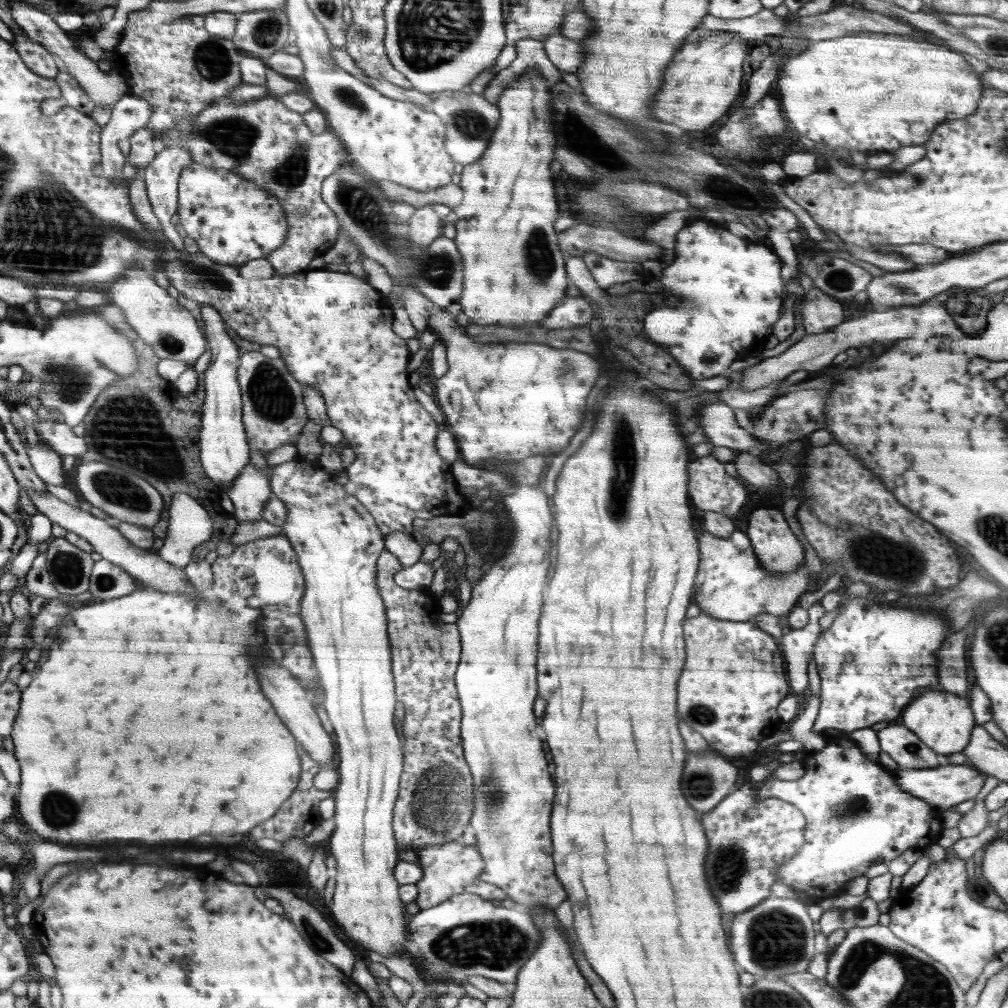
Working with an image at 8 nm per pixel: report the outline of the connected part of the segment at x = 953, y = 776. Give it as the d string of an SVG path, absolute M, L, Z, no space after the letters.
M940 764L938 768L930 768L930 770L896 770L888 769L888 772L896 778L896 783L902 786L904 791L927 801L933 807L945 811L951 807L966 802L966 800L974 799L974 796L982 790L986 774L980 774L980 770L974 770L971 765L963 764Z

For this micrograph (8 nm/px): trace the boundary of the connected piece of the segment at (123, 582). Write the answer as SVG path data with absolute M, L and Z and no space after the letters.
M102 559L96 563L90 592L92 601L112 600L122 598L138 590L137 578L108 559Z

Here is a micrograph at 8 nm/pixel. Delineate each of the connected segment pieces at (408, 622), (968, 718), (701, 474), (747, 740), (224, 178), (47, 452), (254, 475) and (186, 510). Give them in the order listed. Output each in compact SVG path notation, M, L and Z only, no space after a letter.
M384 550L378 557L377 576L378 593L382 596L388 622L388 637L392 655L392 672L396 682L396 696L404 704L404 772L400 778L400 792L393 808L392 826L394 836L402 850L424 848L427 846L442 846L456 841L462 836L462 830L468 826L474 794L472 794L472 775L468 770L462 747L461 718L462 707L455 688L455 673L461 658L461 645L456 624L448 624L440 620L442 608L440 599L430 594L427 588L406 590L398 586L392 576L404 569L399 557Z
M925 692L920 700L914 700L908 706L908 712L904 712L902 724L912 728L928 748L936 748L944 760L948 760L952 754L962 753L968 747L971 734L974 730L974 716L970 710L971 704L968 698L956 698L952 694L944 692Z
M711 454L693 460L691 497L703 511L718 512L734 522L746 504L748 492L737 476L726 473L724 466Z
M701 612L698 616L687 618L684 624L684 636L688 636L688 668L684 668L684 676L680 676L680 718L698 734L701 734L708 744L710 751L718 752L718 756L736 756L746 754L758 748L758 742L768 738L776 726L776 732L782 724L782 720L776 714L778 704L788 696L788 682L786 682L785 660L780 656L780 650L774 642L775 638L763 632L754 622L736 622L734 620L719 620L712 617L708 612Z
M192 164L184 170L180 186L179 218L187 234L198 241L199 247L206 255L219 260L220 263L238 265L258 259L266 258L287 242L289 221L279 204L267 189L264 189L229 169L207 168L202 164Z
M41 438L38 445L32 445L29 450L32 464L40 478L43 478L48 484L66 484L66 472L64 472L64 464L62 464L63 454Z
M248 463L244 470L240 471L236 482L232 483L230 495L237 522L262 519L263 506L272 496L268 473Z
M188 494L176 496L170 514L170 532L158 553L164 560L185 569L195 560L196 547L215 535L215 520L202 503Z

